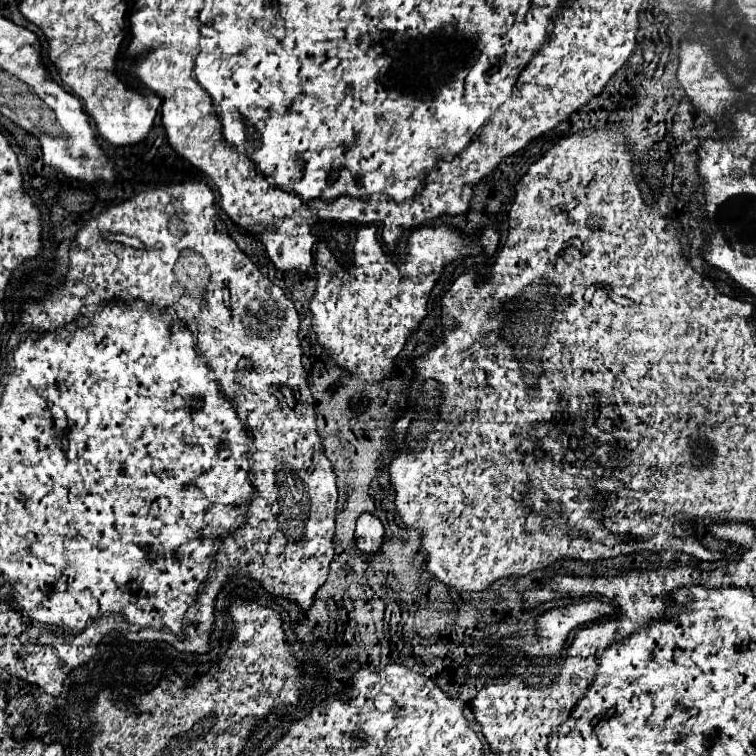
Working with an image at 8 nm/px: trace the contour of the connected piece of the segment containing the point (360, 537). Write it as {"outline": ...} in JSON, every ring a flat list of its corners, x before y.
{"outline":[[364,513,356,523,356,545,362,553,378,553,384,543,384,525,380,519]]}

